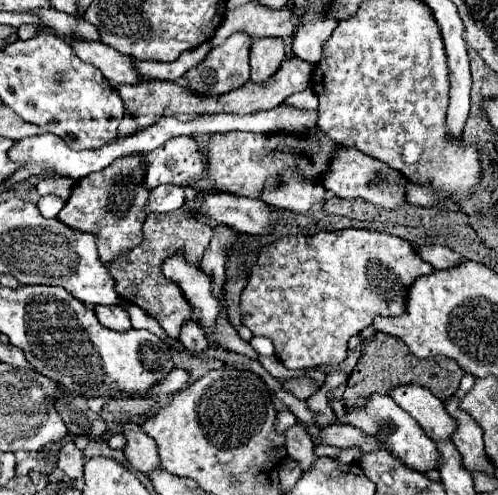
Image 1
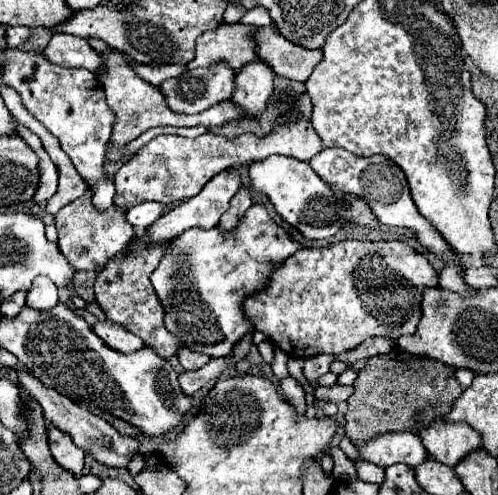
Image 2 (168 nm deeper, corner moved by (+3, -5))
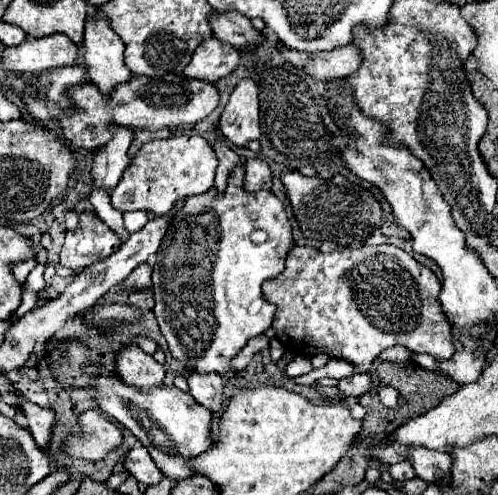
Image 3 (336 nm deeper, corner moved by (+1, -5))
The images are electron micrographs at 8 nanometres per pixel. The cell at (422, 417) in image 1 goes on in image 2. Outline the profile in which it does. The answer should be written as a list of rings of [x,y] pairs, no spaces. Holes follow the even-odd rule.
[[[435,420],[423,432],[421,440],[429,454],[447,466],[457,466],[467,454],[481,450],[481,434],[467,424]]]

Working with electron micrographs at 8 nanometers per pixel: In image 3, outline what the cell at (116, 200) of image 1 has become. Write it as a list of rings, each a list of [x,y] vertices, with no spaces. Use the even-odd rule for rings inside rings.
[[[81,212],[77,230],[67,230],[59,262],[71,270],[83,270],[121,246],[119,236],[95,212]]]

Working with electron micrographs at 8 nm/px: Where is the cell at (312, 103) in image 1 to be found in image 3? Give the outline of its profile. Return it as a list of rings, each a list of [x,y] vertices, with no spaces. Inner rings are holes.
[[[177,134],[163,140],[151,140],[137,150],[119,184],[111,190],[111,202],[121,212],[147,210],[157,216],[163,216],[169,214],[177,202],[207,192],[213,186],[215,168],[215,150],[209,140],[199,134]]]

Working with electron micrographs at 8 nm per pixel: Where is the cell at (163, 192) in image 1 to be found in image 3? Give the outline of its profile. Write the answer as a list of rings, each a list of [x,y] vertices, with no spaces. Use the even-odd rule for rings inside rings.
[[[137,210],[137,212],[127,212],[127,214],[123,216],[123,220],[125,220],[125,228],[127,228],[127,232],[133,234],[133,232],[141,230],[141,228],[147,224],[149,218],[147,218],[147,212]]]

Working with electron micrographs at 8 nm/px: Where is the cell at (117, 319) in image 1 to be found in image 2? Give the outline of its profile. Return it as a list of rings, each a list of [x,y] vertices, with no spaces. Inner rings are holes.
[[[97,322],[93,326],[93,332],[113,350],[117,352],[135,352],[145,348],[145,344],[141,342],[141,338],[137,338],[135,334],[131,334],[129,330],[123,330],[123,326],[117,326],[113,322]]]

